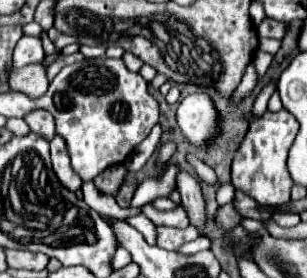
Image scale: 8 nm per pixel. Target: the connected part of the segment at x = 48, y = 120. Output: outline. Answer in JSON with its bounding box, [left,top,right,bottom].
[26,110,56,142]

